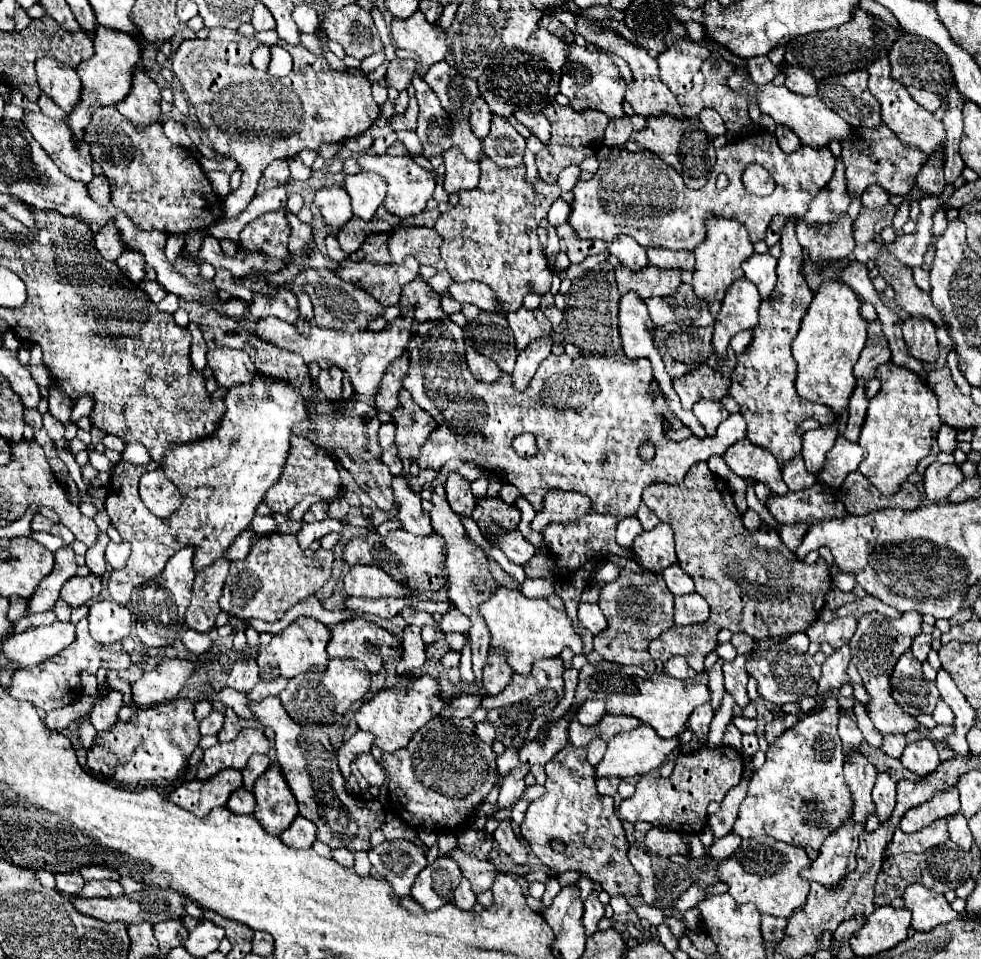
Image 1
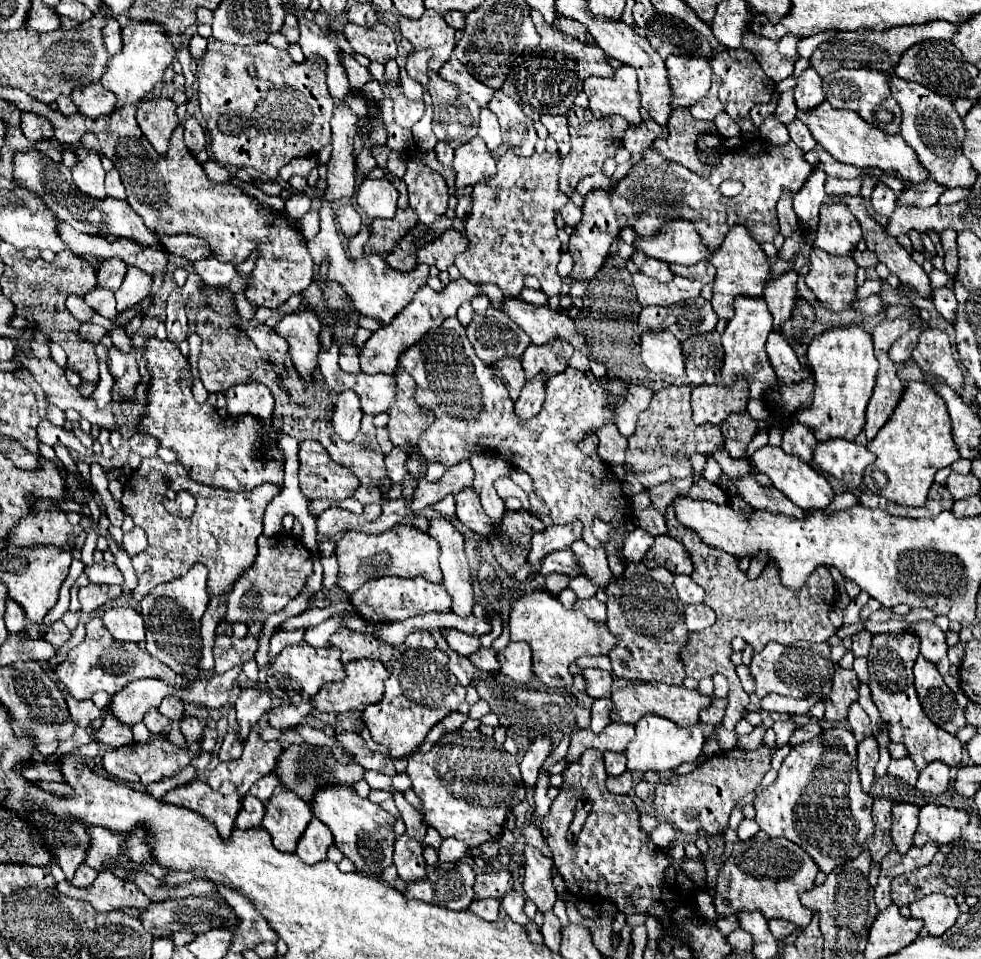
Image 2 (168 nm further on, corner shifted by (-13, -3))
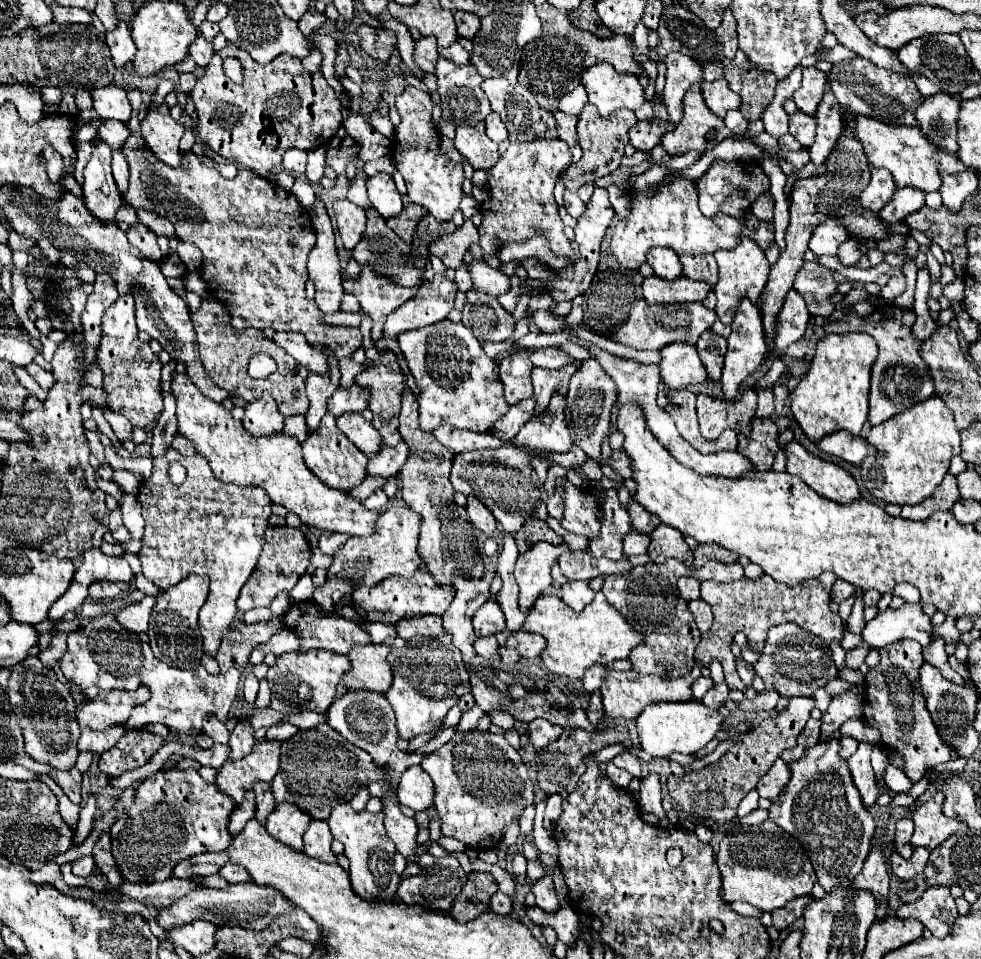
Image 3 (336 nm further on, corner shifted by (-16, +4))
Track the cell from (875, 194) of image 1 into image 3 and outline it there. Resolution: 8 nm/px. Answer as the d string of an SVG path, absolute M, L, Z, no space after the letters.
M870 167L870 173L872 173L872 179L860 195L860 205L864 209L870 209L870 211L878 213L892 199L894 191L896 191L896 183L894 183L888 169Z

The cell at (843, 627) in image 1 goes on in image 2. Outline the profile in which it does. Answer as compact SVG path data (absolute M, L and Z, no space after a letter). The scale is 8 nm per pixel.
M863 630L863 632L857 632L855 636L853 636L853 646L851 646L851 652L853 652L853 656L855 658L859 658L859 656L867 656L867 652L869 652L869 648L871 648L871 632L867 632L867 630Z

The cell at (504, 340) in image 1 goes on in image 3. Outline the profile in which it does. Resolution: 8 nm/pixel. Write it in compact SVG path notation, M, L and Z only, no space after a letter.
M466 303L462 311L462 323L474 333L480 343L506 341L514 333L516 321L500 303L478 305Z

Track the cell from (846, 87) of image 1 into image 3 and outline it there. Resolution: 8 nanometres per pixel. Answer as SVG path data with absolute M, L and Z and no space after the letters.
M854 57L848 61L834 63L832 71L828 73L828 83L832 95L836 95L836 101L842 107L852 109L854 113L862 113L866 117L872 117L888 125L916 125L914 109L916 109L918 89L912 83L912 79L896 71L876 67L872 61L862 57Z

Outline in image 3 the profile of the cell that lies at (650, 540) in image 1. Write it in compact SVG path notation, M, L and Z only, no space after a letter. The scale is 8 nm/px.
M658 525L652 531L652 541L648 547L648 555L654 563L664 563L668 557L680 559L684 565L692 565L692 551L686 545L684 537L680 535L680 531L668 527L668 525Z

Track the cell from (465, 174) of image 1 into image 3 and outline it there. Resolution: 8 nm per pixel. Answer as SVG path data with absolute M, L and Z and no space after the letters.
M478 123L474 127L458 127L454 137L456 149L462 157L478 171L478 169L490 169L498 161L498 145L488 139L484 131L484 123Z

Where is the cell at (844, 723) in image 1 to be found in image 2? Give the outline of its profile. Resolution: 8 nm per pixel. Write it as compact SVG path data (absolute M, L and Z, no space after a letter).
M873 736L865 738L863 742L859 742L857 746L857 770L859 770L859 778L861 778L861 790L863 792L871 792L875 774L873 768L879 760L879 748L877 748L877 740Z

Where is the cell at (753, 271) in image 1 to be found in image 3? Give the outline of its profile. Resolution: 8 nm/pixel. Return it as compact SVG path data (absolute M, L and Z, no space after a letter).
M790 289L782 309L776 317L776 337L774 337L774 353L782 353L788 345L798 341L804 335L806 323L810 319L810 313L806 309L804 299L798 291Z

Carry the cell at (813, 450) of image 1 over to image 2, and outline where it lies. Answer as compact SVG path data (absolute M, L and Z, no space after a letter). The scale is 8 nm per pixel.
M839 326L817 336L807 348L807 360L813 370L813 400L807 408L793 414L793 422L809 426L819 442L843 438L853 442L863 430L865 408L875 386L879 362L873 354L873 340L859 326Z

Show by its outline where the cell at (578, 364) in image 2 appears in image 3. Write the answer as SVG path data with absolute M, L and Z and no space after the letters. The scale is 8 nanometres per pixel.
M584 359L580 369L570 379L570 389L566 397L566 423L568 423L574 445L578 445L596 463L600 463L602 459L600 443L610 429L610 407L616 401L616 395L618 395L616 385L594 359Z

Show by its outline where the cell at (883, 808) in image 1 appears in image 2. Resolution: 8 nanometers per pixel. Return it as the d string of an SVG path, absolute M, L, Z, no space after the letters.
M893 804L893 842L899 854L907 854L913 846L913 834L917 830L919 808L915 804Z

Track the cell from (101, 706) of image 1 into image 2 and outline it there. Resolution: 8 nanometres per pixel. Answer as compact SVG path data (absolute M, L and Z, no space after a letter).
M107 714L103 718L103 726L93 734L93 740L99 744L113 746L113 748L121 748L121 746L133 742L133 734L131 734L129 726L123 726L121 722L117 722L117 718Z

